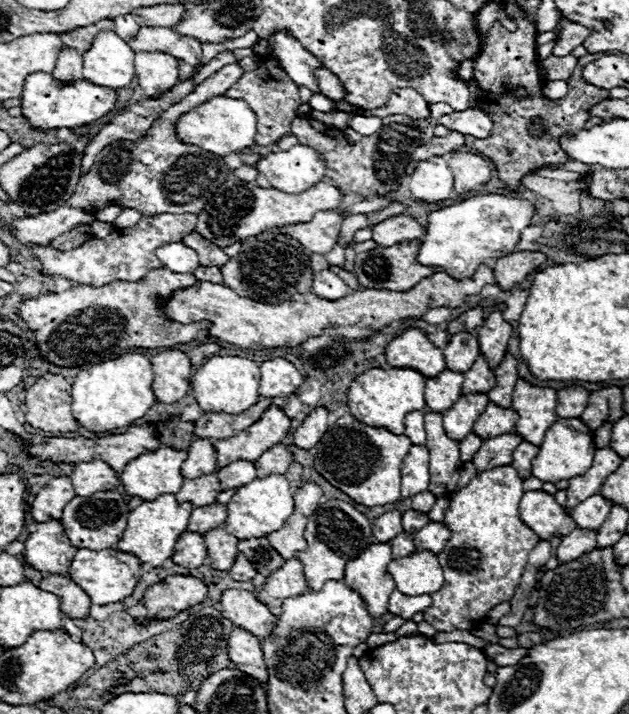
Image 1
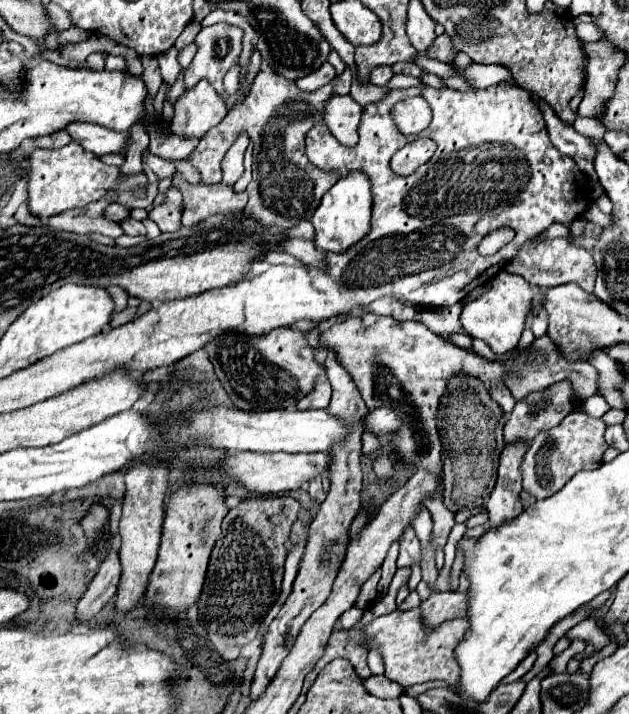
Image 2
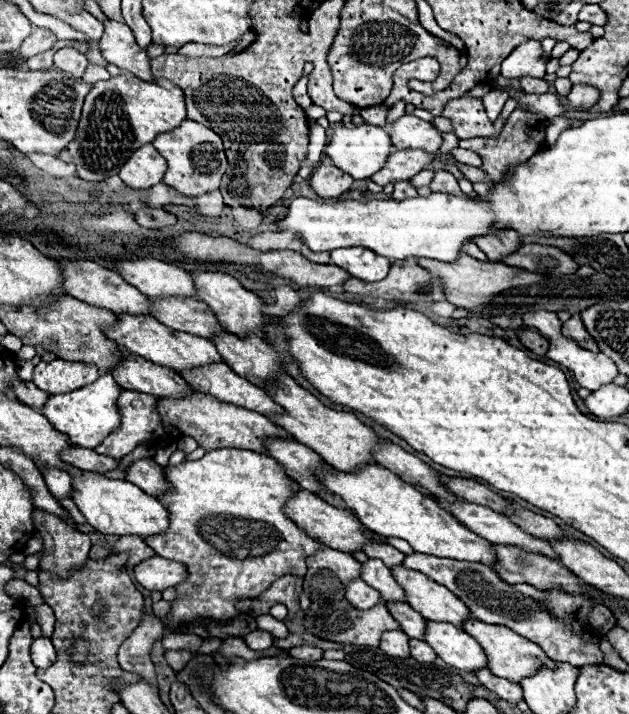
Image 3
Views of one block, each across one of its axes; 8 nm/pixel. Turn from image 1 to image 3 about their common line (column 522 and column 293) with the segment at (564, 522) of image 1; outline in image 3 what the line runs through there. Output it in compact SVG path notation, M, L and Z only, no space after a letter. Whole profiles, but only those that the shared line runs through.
M302 490L300 494L294 494L288 502L286 502L286 510L284 510L290 518L294 518L294 522L306 530L306 532L314 532L314 538L318 542L324 542L328 548L334 550L342 550L342 552L356 552L362 550L364 544L372 542L364 532L360 532L360 522L358 518L350 512L350 510L338 510L330 504L326 504L324 500L320 500L318 496L314 496L308 490Z

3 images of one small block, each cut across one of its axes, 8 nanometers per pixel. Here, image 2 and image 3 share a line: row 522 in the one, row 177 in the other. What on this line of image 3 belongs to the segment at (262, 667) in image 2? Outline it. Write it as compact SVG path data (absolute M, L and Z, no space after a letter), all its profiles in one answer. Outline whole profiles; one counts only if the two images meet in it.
M320 164L310 174L310 186L322 198L338 198L352 186L352 178L332 164Z

